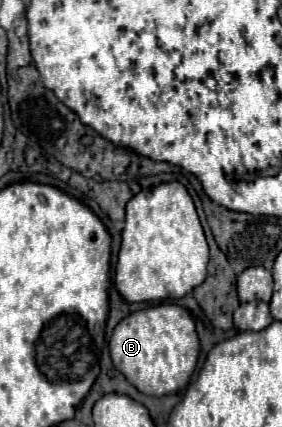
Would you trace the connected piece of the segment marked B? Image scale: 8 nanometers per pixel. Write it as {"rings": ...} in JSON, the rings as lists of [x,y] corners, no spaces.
{"rings":[[[157,304],[121,320],[109,340],[115,368],[143,394],[165,396],[183,390],[197,366],[199,338],[191,314],[177,304]]]}

